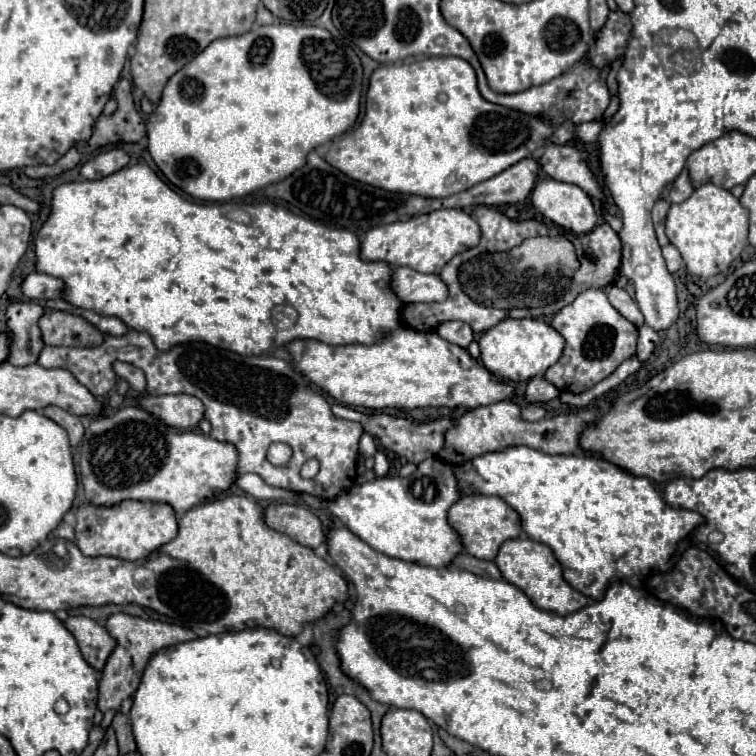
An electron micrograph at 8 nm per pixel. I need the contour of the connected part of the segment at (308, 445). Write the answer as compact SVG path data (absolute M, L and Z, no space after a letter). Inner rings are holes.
M128 330L124 336L106 336L106 338L104 338L104 342L102 342L100 346L90 346L90 348L72 348L72 346L68 346L68 348L60 348L60 346L44 346L44 348L42 348L42 352L40 352L40 356L38 356L38 364L40 364L40 366L44 366L44 368L64 368L64 370L72 372L72 374L74 374L74 378L76 378L82 386L86 386L86 388L88 388L94 396L106 396L106 394L114 388L114 368L112 368L112 364L114 364L116 360L120 360L120 362L128 362L128 364L132 364L132 366L140 368L140 370L146 374L148 394L190 394L190 396L196 396L196 398L204 404L204 418L212 424L210 438L220 440L220 442L230 442L230 444L234 444L234 446L236 446L236 450L238 450L238 466L236 466L236 472L238 472L238 474L254 472L254 474L258 474L258 476L260 476L260 478L262 478L268 486L278 486L278 488L294 490L294 492L306 492L306 494L314 494L314 496L324 498L324 500L332 500L336 494L340 494L342 490L346 490L346 486L352 486L352 484L354 484L354 480L356 480L358 440L360 440L360 436L362 436L364 428L362 428L358 422L350 422L350 420L336 418L336 416L332 414L332 410L330 410L330 404L324 400L324 396L320 396L316 390L312 390L312 388L308 386L308 382L306 382L300 374L294 374L294 370L290 370L290 364L288 364L286 360L276 358L276 356L240 356L240 354L234 354L234 352L230 352L230 350L214 348L214 346L204 344L204 342L188 342L188 344L178 344L178 346L172 346L170 350L160 352L160 360L158 360L158 350L156 350L156 346L154 346L152 338L150 338L146 332L138 332L138 330ZM274 442L284 442L284 444L288 444L288 446L292 448L292 458L290 458L290 462L288 462L286 466L274 466L274 464L270 464L270 462L266 460L266 450L268 450L268 446L270 446L270 444L274 444ZM310 458L316 458L316 460L320 462L320 472L316 474L316 478L314 478L314 480L304 480L304 478L300 476L300 466L302 466L306 460L310 460Z

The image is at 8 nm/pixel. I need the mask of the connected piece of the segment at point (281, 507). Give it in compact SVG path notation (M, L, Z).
M270 504L266 508L266 524L308 548L318 548L324 540L320 518L298 504Z

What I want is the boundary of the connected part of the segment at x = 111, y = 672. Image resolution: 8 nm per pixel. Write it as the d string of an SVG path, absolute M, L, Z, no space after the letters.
M110 614L106 620L106 630L108 634L116 640L116 648L106 660L106 666L100 672L100 696L98 696L98 708L104 712L102 728L106 730L118 712L120 704L124 698L130 698L134 690L138 688L138 682L142 678L142 670L148 664L148 660L162 648L178 644L178 642L188 642L194 640L196 634L188 628L176 626L176 624L166 624L160 620L146 620L146 618L136 618L130 614Z

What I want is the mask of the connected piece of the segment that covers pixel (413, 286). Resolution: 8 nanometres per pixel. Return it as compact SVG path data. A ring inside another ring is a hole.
M396 266L392 268L392 292L400 302L438 302L446 298L446 286L438 282L438 274L418 274L416 270Z

